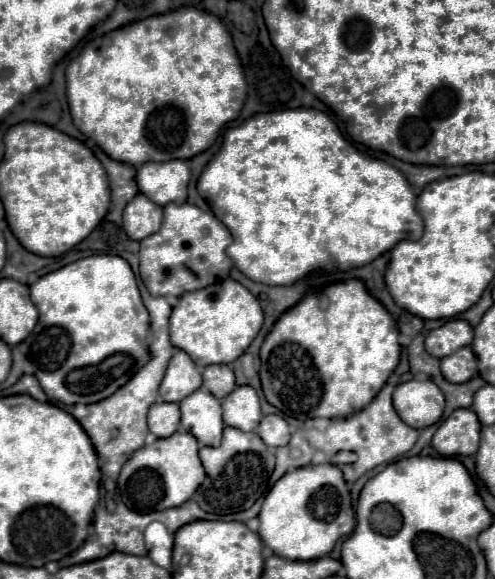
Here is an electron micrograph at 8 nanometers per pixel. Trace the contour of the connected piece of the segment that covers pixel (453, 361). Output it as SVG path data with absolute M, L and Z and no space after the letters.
M461 347L449 357L441 359L441 373L451 383L465 383L477 375L477 357L471 347Z

